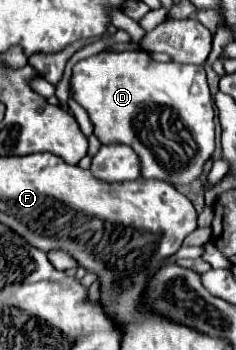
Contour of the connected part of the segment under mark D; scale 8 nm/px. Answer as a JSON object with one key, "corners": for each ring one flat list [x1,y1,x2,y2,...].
{"corners":[[103,50,95,56,79,60,71,74,71,94,81,104,95,126,95,136,103,142,123,142,131,146,141,158,141,176,167,180,169,184,189,184,199,178,203,164,215,150,215,110,203,66,155,62,147,52,115,52]]}

